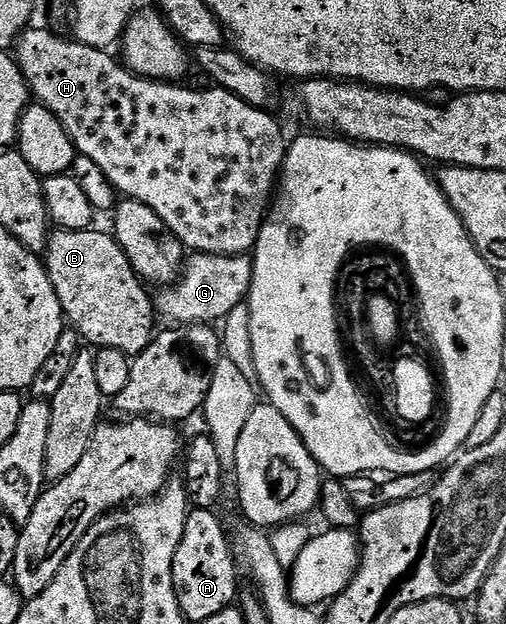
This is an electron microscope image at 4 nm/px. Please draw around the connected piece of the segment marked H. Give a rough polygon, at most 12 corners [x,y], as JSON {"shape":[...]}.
{"shape":[[31,26],[33,99],[185,247],[243,255],[288,140]]}

